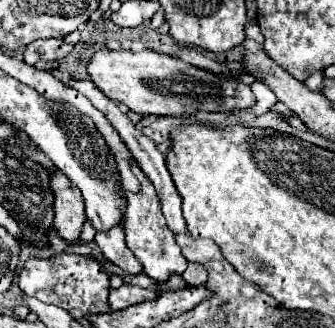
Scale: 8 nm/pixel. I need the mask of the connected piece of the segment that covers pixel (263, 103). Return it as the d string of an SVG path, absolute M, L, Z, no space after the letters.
M251 83L251 89L257 97L257 103L251 107L251 109L245 109L247 113L253 113L253 115L263 115L267 113L279 99L275 97L275 93L265 85L265 83Z

